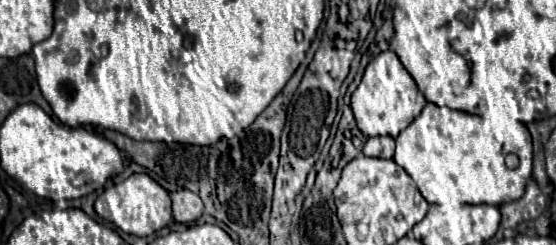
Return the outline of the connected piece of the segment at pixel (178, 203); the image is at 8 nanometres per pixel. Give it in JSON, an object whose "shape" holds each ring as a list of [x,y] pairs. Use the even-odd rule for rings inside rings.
{"shape":[[[180,189],[180,191],[170,193],[170,197],[172,197],[174,219],[178,223],[188,225],[188,223],[194,223],[194,221],[198,221],[202,217],[204,203],[196,193],[192,193],[188,189]]]}

